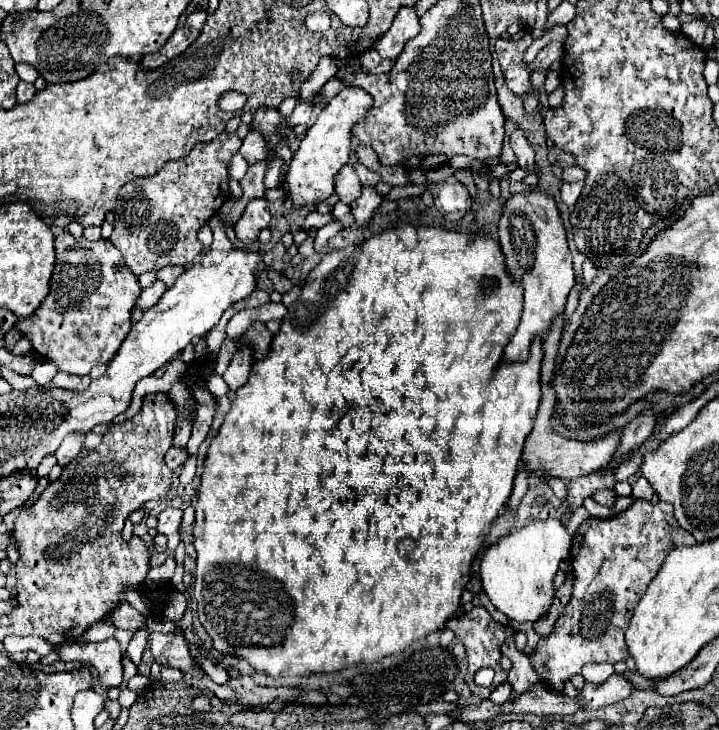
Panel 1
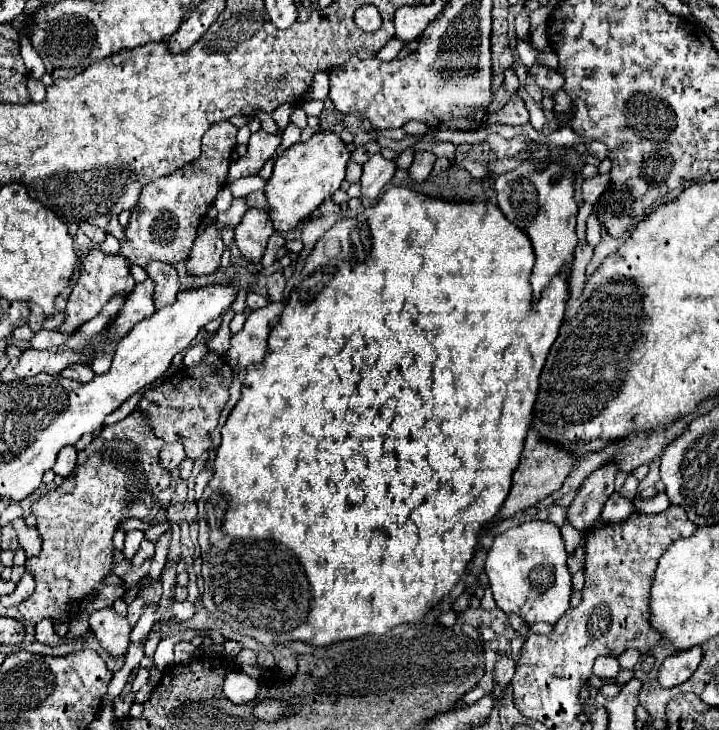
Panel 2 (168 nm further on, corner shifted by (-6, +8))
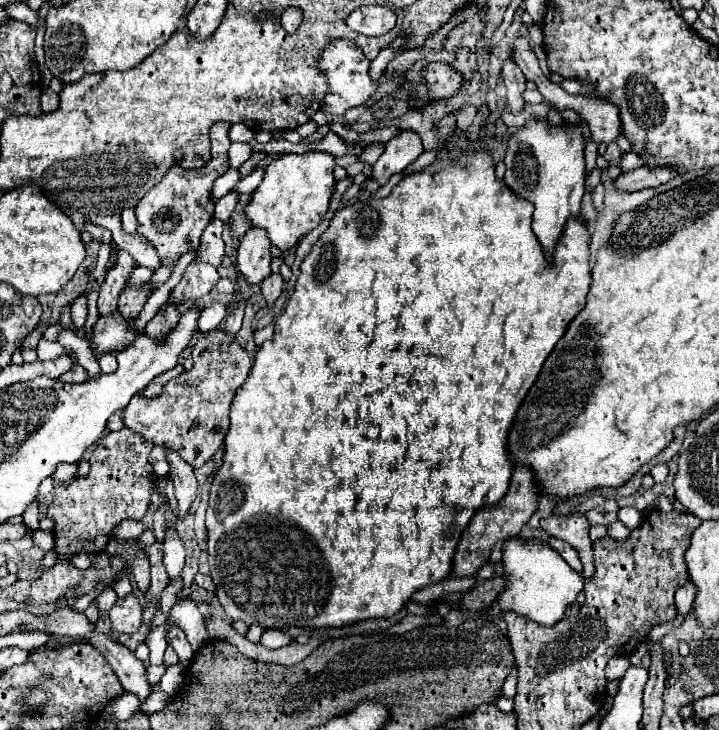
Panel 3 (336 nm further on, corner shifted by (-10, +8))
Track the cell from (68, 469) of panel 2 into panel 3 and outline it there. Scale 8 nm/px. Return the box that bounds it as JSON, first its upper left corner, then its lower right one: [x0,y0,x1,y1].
[52,464,78,482]

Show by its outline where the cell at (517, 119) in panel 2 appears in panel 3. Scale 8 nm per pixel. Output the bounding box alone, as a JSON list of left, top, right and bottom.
[502,58,526,114]

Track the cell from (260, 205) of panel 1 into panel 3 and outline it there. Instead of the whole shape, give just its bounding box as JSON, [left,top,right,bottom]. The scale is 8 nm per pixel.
[236,228,270,286]

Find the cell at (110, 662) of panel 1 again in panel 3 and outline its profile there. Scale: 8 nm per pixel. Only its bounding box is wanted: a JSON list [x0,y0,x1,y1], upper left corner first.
[110,594,142,634]

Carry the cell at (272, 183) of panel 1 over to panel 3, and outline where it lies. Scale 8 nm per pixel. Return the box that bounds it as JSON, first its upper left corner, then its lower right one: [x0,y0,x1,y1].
[236,168,264,194]

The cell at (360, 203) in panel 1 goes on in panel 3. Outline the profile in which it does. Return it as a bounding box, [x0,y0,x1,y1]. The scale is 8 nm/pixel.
[372,130,424,186]

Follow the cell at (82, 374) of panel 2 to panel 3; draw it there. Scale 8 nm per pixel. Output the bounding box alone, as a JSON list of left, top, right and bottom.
[58,364,88,384]

